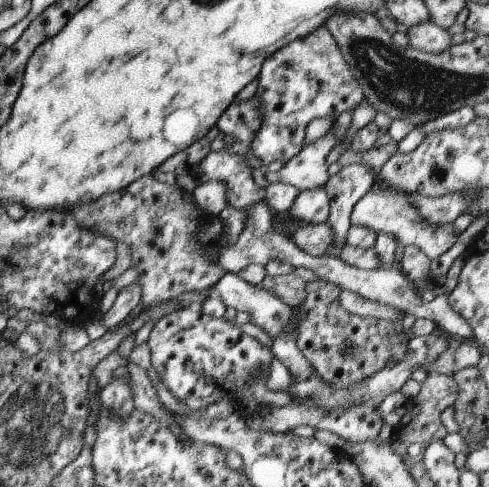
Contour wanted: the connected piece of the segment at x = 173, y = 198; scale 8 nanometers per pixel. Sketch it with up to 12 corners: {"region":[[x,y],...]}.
{"region":[[141,176],[67,212],[127,245],[139,310],[224,273],[192,194]]}

